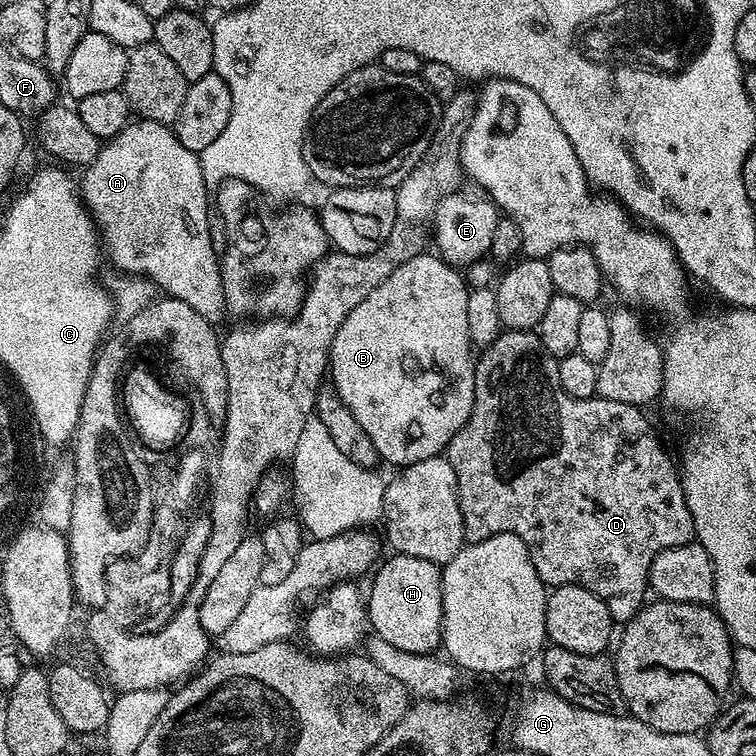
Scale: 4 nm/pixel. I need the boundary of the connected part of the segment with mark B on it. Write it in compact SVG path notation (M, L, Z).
M428 255L415 256L410 258L410 262L398 266L398 270L394 270L394 274L390 274L390 278L386 278L386 282L382 282L377 288L370 290L370 294L366 294L366 298L362 298L362 302L358 302L358 306L354 306L354 310L350 310L350 314L342 322L342 326L334 338L330 357L330 380L332 376L333 382L331 381L331 383L334 385L334 390L340 395L342 402L346 402L350 414L354 414L354 418L358 418L358 426L362 426L362 430L366 430L366 434L370 434L370 442L374 442L381 461L389 460L392 464L400 464L399 466L407 466L414 462L422 462L422 458L441 455L454 438L454 434L458 434L458 430L462 430L462 426L466 426L474 406L476 360L474 352L472 356L474 345L470 338L470 330L466 330L466 298L470 288L469 285L464 285L464 280L460 277L463 275L453 265L440 259L439 255Z

